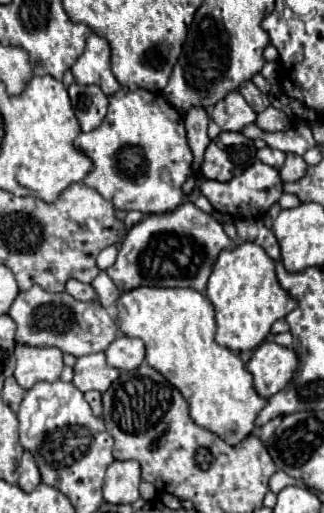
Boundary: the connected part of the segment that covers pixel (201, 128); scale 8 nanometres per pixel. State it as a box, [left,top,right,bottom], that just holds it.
[184,109,210,177]

